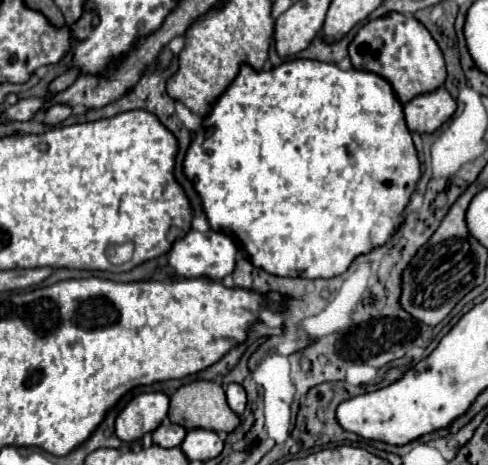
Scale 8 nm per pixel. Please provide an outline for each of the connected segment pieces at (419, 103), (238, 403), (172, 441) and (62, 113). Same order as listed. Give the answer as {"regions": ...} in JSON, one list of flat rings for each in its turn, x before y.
{"regions":[[[444,87,414,97,404,105,406,123,412,133,434,133,454,115,454,111,456,101]],[[238,383,228,385,228,389,226,389,226,397,228,397,228,405,230,405,232,411,236,411,238,415,244,413,244,409,246,409,246,401,248,401,248,399,246,399,246,391,244,391,242,385,238,385]],[[164,419,162,425,152,433,154,443,160,447,180,447,184,437,186,437,186,429,180,425,174,425,170,419]],[[52,105,46,113,44,113,44,123,46,125,58,125,62,123,66,117,70,117,72,109,68,105]]]}

